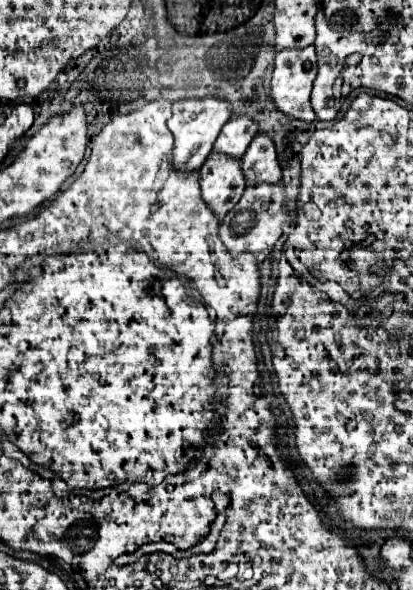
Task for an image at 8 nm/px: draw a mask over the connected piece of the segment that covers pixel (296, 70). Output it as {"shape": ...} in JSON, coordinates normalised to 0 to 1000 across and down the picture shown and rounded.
{"shape":[[[746,78],[736,85],[688,85],[688,88],[668,92],[668,112],[663,112],[663,125],[659,125],[654,159],[678,190],[688,190],[692,197],[736,203],[736,207],[765,203],[760,183],[751,176],[751,156],[755,156],[755,142],[765,132],[765,119],[770,119],[770,105],[765,105],[760,78]]]}

